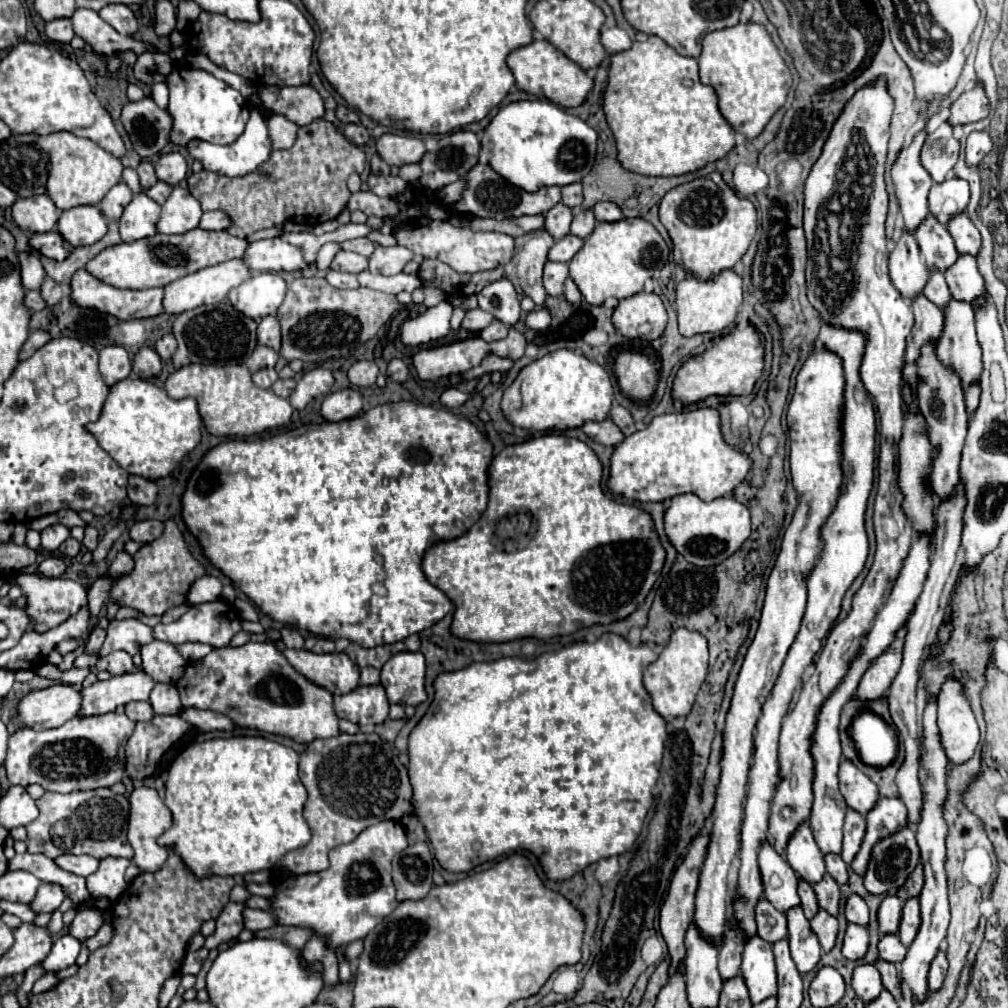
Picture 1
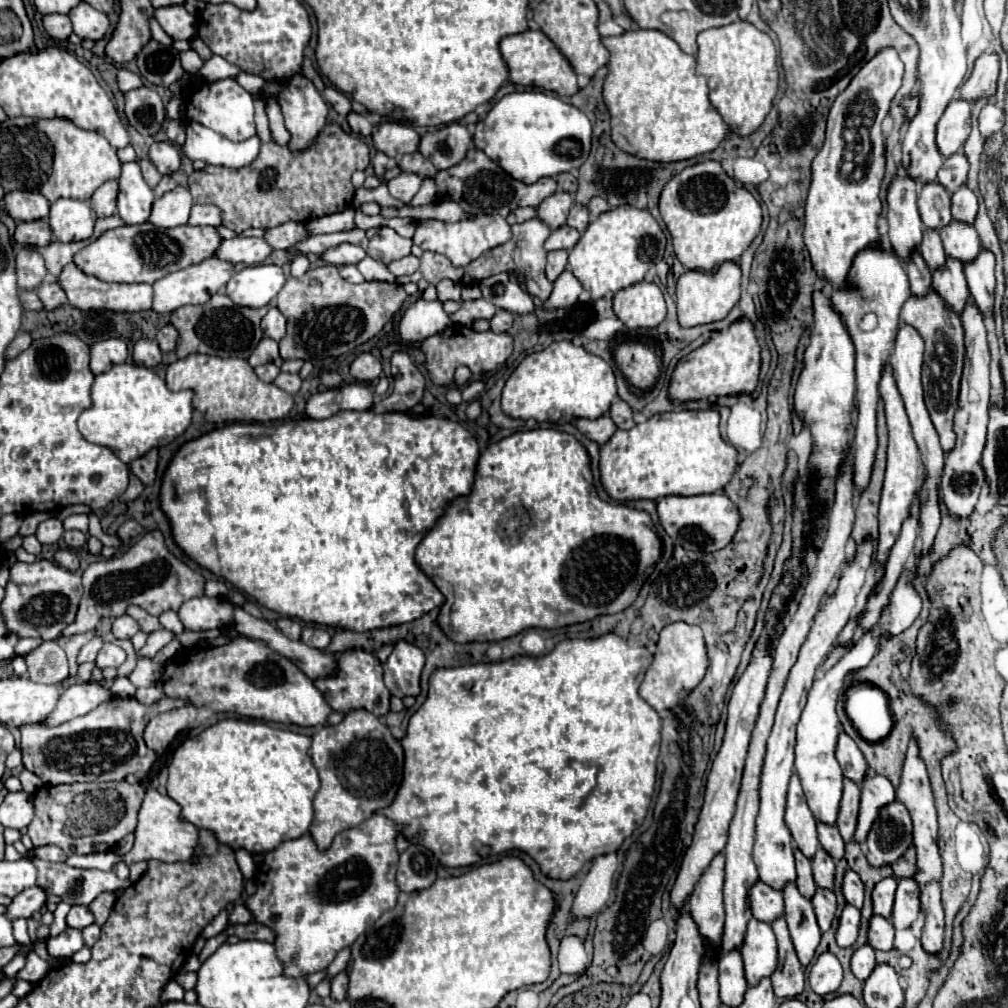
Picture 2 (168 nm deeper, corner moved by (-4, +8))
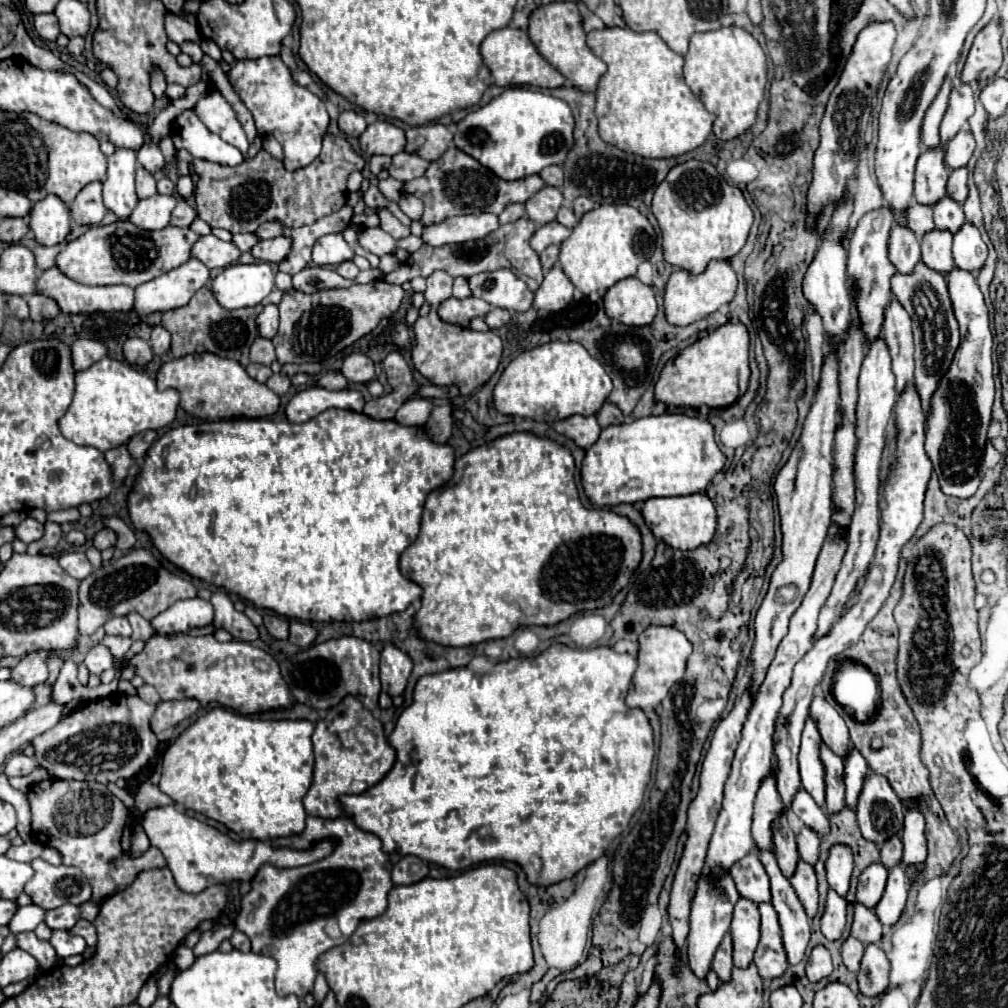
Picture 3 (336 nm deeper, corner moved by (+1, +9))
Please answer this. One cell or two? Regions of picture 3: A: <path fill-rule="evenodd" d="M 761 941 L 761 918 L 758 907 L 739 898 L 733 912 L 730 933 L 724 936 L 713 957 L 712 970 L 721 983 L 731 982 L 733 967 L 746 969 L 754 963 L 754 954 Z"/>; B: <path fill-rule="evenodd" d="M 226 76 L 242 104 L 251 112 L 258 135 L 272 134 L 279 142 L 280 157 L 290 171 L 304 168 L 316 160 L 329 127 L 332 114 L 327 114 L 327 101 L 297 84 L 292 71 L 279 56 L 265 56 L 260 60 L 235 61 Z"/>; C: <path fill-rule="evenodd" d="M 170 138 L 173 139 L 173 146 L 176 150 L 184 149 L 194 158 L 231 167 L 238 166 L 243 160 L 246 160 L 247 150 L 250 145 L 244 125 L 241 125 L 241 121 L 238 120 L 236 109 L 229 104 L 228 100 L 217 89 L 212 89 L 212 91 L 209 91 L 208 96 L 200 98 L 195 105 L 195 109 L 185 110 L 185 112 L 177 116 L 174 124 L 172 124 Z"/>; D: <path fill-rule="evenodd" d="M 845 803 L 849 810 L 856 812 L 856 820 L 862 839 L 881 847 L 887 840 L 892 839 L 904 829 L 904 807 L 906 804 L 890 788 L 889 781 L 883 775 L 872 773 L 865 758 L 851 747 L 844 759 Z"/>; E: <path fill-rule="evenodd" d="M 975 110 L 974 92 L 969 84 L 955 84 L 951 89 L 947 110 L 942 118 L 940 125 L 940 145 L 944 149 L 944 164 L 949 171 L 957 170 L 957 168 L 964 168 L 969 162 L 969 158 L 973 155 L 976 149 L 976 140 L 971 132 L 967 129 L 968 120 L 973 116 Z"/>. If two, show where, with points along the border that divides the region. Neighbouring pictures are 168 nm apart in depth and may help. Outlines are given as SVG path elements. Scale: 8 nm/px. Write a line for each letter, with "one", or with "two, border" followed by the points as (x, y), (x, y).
A: two, border (729, 933), (732, 950), (734, 966)
B: one
C: two, border (194, 109), (194, 113), (212, 131), (234, 145), (245, 155)
D: two, border (870, 771), (864, 780), (855, 810)
E: two, border (966, 128), (961, 129), (943, 148)

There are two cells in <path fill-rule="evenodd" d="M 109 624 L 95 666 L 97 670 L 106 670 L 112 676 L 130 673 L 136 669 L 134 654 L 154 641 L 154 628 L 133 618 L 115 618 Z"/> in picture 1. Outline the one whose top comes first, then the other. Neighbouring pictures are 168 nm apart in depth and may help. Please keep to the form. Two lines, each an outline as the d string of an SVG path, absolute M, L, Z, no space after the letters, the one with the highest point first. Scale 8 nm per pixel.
M115 618L109 624L98 656L105 657L118 650L126 651L130 656L134 656L141 647L149 645L155 639L153 626L148 626L138 619Z
M121 650L114 651L105 657L99 656L95 666L97 670L106 670L112 676L130 673L136 669L133 656Z

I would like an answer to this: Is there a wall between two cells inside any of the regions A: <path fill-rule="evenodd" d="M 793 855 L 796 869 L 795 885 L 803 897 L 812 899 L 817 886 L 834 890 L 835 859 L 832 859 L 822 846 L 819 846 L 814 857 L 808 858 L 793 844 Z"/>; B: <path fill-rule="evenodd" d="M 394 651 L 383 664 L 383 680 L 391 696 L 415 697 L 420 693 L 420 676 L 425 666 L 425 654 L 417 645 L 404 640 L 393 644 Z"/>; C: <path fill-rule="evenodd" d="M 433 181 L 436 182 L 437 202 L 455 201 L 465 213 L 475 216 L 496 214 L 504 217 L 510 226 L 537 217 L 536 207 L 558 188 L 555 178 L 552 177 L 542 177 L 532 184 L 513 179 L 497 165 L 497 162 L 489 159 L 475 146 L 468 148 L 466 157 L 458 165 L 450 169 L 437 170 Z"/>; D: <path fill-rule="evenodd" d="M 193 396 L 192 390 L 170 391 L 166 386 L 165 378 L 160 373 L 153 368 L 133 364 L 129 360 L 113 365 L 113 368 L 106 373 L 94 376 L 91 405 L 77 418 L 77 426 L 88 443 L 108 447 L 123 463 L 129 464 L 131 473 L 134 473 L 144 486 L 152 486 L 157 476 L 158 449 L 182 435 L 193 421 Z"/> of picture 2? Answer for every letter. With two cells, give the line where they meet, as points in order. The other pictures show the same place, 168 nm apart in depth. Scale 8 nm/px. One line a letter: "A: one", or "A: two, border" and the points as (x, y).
A: two, border (811, 858), (811, 873), (816, 886)
B: one
C: two, border (535, 208), (531, 206), (518, 206), (505, 218)
D: two, border (158, 448), (153, 447), (129, 464)

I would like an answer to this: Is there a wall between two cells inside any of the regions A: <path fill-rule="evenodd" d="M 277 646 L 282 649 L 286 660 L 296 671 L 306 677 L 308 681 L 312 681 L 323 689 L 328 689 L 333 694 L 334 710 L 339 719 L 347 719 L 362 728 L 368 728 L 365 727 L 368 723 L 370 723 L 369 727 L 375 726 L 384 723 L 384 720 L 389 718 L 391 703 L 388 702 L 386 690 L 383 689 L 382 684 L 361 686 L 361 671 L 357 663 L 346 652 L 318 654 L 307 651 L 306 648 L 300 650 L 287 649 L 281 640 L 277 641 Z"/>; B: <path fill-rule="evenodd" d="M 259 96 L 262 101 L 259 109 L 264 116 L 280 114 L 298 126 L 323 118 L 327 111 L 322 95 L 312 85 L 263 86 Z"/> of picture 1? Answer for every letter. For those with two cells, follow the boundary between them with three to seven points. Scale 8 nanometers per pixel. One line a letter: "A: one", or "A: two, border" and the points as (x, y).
A: two, border (360, 686), (348, 692), (337, 694), (334, 697)
B: one

